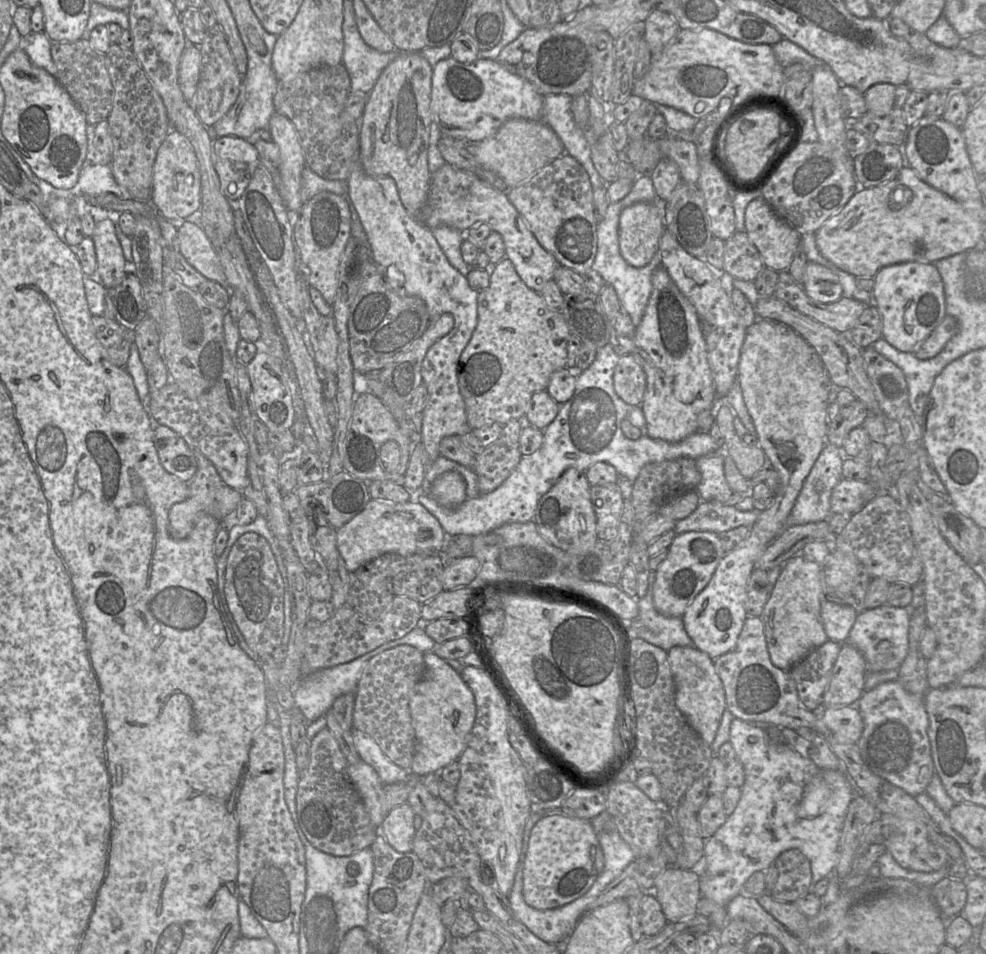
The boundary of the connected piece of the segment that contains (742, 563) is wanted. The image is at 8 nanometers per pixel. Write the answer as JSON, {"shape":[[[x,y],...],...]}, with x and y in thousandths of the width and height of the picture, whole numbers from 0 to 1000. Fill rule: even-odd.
{"shape":[[[768,335],[758,344],[748,381],[748,399],[759,432],[768,451],[770,468],[792,501],[790,516],[783,529],[773,536],[761,552],[761,559],[744,577],[737,579],[727,592],[716,615],[697,635],[692,646],[695,660],[704,677],[722,692],[741,682],[747,674],[757,646],[758,613],[766,591],[777,574],[797,552],[797,545],[813,513],[815,503],[839,465],[840,425],[846,405],[826,365],[803,344],[785,335]]]}

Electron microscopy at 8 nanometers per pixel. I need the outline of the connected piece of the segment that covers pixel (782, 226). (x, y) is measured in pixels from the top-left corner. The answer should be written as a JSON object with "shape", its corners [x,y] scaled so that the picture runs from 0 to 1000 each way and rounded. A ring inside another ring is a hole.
{"shape":[[[774,206],[758,215],[756,243],[770,263],[776,281],[789,286],[798,284],[812,246],[789,226]]]}

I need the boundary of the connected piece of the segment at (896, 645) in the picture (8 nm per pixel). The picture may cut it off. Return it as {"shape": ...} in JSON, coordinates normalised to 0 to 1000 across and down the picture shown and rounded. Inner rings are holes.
{"shape":[[[897,633],[878,638],[870,644],[857,674],[867,677],[876,688],[879,704],[911,702],[921,684],[923,639],[920,636],[907,636]],[[895,671],[904,673],[903,686],[891,686],[889,677]]]}

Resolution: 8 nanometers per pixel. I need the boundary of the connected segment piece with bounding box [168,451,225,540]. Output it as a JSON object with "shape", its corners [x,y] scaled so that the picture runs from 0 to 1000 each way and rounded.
{"shape":[[[196,473],[200,494],[192,505],[189,524],[176,528],[171,536],[170,557],[174,564],[190,564],[207,540],[213,540],[219,516],[227,508],[217,487],[202,473]]]}

